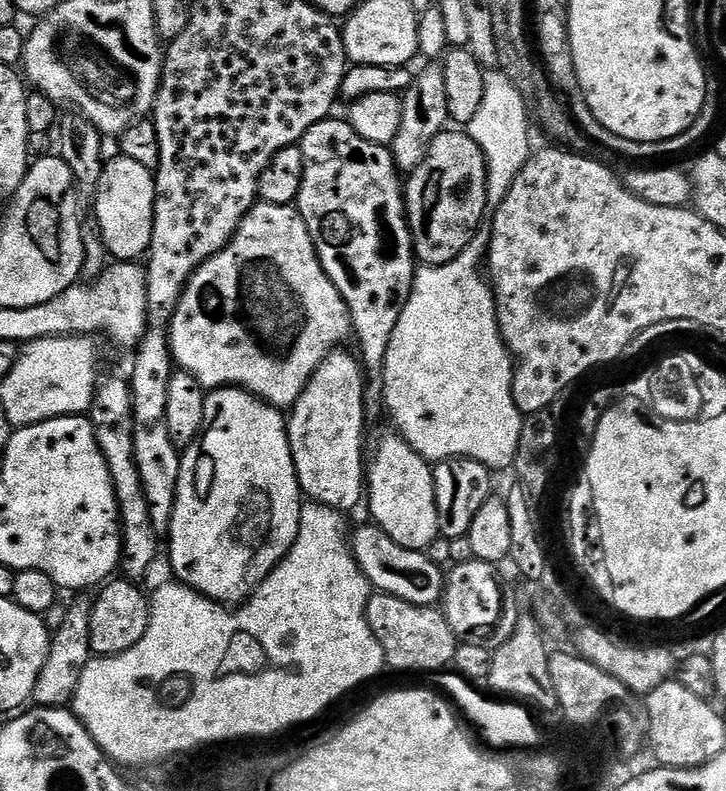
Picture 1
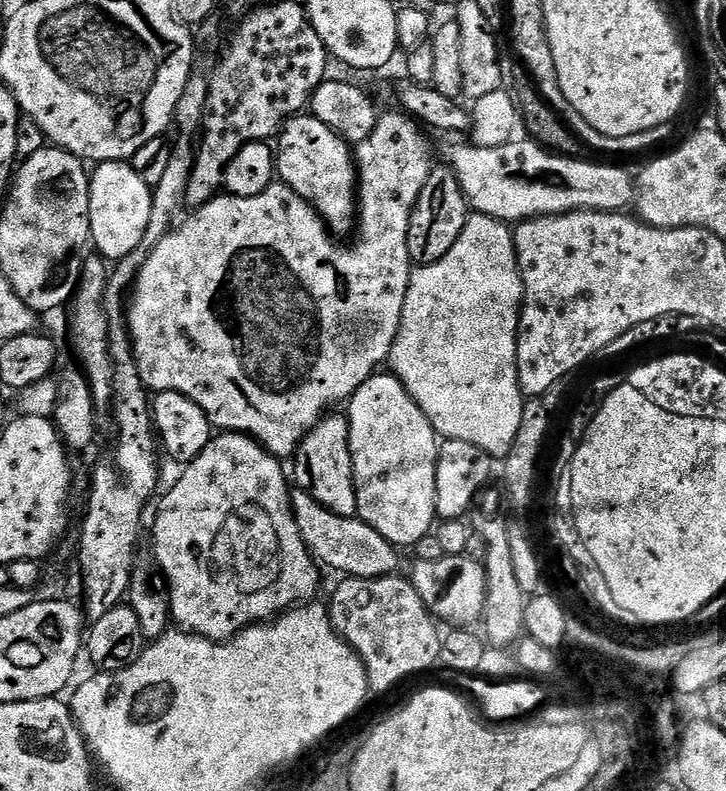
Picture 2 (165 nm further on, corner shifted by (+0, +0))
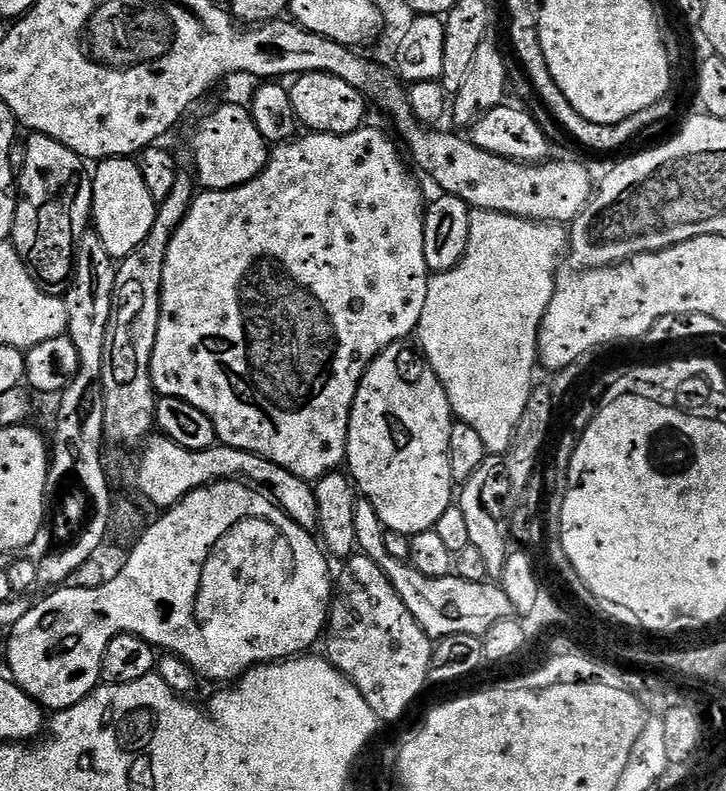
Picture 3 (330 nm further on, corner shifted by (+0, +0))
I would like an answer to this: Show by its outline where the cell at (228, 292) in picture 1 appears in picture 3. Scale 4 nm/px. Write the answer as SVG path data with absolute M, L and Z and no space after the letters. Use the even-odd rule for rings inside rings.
M362 126L357 132L345 136L314 131L309 131L306 136L297 135L287 144L275 145L268 157L268 165L250 182L221 192L201 191L170 238L162 270L158 338L154 338L154 354L150 358L152 387L160 396L182 398L182 402L198 406L198 410L214 422L217 441L223 447L258 454L309 482L321 480L345 463L352 403L364 371L390 345L407 341L407 336L415 333L422 318L422 306L426 306L430 279L424 253L426 199L415 178L408 173L409 165L400 161L401 149L397 141L392 141L376 128L368 127Z

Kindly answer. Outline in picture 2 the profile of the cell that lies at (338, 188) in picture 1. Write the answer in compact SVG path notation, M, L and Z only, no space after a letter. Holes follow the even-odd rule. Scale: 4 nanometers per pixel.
M301 114L287 120L278 133L279 140L280 148L278 144L275 149L279 179L315 208L327 224L329 232L340 237L346 235L351 228L353 231L358 220L358 173L354 152L348 141L343 140L330 125L326 125L313 114Z

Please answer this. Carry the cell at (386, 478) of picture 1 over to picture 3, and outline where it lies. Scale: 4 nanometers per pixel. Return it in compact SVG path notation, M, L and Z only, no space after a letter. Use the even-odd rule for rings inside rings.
M390 345L364 371L348 423L346 468L359 495L368 500L384 528L411 538L420 532L433 531L442 514L454 504L454 481L448 457L454 417L446 390L434 369L415 347L404 347L408 346Z

